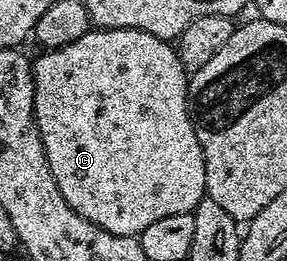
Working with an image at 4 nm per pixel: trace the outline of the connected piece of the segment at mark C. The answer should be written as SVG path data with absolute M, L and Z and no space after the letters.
M92 29L85 37L77 37L64 47L44 50L43 55L34 56L35 72L35 120L41 133L41 141L45 145L45 157L49 161L49 169L53 173L53 181L57 181L57 189L61 189L61 197L81 217L93 221L101 229L114 235L134 235L138 237L153 221L161 221L164 217L173 217L173 213L192 213L207 193L205 181L205 157L201 145L197 141L195 124L191 117L187 85L189 72L183 68L179 60L179 52L168 40L153 37L153 33L145 33L141 29Z

